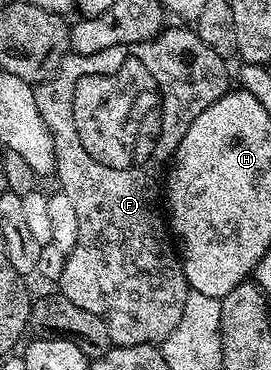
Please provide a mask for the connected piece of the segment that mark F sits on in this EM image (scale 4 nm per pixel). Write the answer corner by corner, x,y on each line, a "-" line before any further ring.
168,25
152,39
147,39
141,43
131,43
130,45
114,45
114,49
102,49
102,53
90,53
89,55
65,54
55,74
45,79
43,83
35,88
38,113
42,115
42,121
46,125
46,129
52,134
52,140
54,141
54,153
56,154
54,175
55,178
60,178
59,190
66,197
70,197
70,201
74,204
74,214
78,217
76,246
67,252
66,258
63,260
63,276
59,280
58,286
60,287
58,287
58,291
59,294
65,295
70,301
74,301
74,305
79,305
82,309
88,310
89,313
94,313
94,317
102,317
102,321
106,321
106,329
110,333
112,342
117,347
146,345
147,343
159,345
163,343
166,337
170,337
170,333
174,333
174,325
178,325
178,321
182,321
184,306
187,305
190,298
190,288
184,276
184,265
181,256
170,238
170,231
166,226
166,219
162,214
161,204
160,207
156,204
156,182
161,182
162,172
136,171
136,173
118,173
118,169
114,169
114,165
94,165
92,161
88,161
82,155
82,143
87,141
87,139
128,139
128,117
130,117
130,113
136,115
136,105
134,105
134,91
136,91
136,59
134,57
136,55
144,59
144,63
150,67
152,73
158,73
162,77
178,75
178,77
186,79
186,87
190,87
190,97
186,97
186,99
190,99
188,120
191,123
186,123
184,117
182,117
180,129
190,129
190,125
196,120
198,113
202,113
207,107
214,105
214,101
218,101
222,96
228,94
230,84
228,84
228,67
224,64
226,62
225,56
220,55
214,49
210,49
210,45
206,45
206,41
202,41
202,37
198,37
195,30
188,28
187,31
184,28
187,26
176,26
180,27

